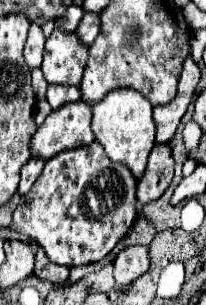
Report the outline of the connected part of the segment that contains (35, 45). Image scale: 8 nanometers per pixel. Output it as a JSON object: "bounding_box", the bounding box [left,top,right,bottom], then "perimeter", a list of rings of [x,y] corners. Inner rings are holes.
{"bounding_box":[25,24,45,68],"perimeter":[[[31,24],[29,28],[29,38],[27,38],[27,44],[25,44],[25,64],[29,68],[39,68],[41,62],[43,62],[43,50],[45,50],[45,36],[41,32],[41,26],[39,24]]]}

